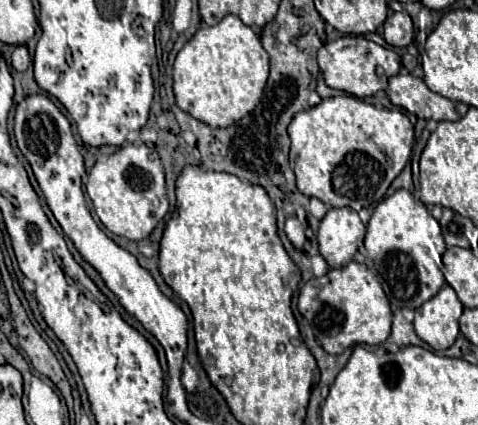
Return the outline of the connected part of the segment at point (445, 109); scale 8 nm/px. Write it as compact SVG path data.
M399 73L399 75L391 77L389 85L387 85L387 95L393 105L397 105L397 107L421 117L421 119L433 119L433 121L457 121L460 119L456 103L453 103L451 99L445 99L439 93L433 93L421 77L413 77L411 73Z

